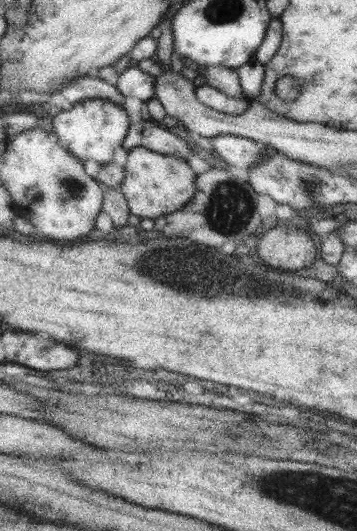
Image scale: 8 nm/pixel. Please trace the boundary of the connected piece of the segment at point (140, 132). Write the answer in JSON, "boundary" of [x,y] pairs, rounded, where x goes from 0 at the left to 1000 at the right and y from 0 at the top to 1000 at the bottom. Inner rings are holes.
{"boundary":[[[395,224],[359,239],[342,279],[359,284],[375,275],[398,275],[437,288],[490,292],[515,305],[541,288],[515,262],[493,258],[487,250],[476,250],[462,239],[426,226]]]}

